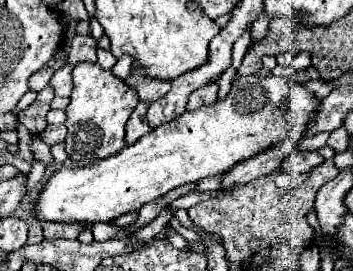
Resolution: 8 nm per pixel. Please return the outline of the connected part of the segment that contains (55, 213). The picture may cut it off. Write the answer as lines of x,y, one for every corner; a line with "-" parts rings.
239,77
229,95
225,99
217,99
211,105
203,105
197,111
185,111
177,119
157,127
155,131
141,137
137,143
127,145
117,155
111,155
103,161
97,161
87,167
63,167
55,169
47,183
43,185
37,201
35,201
35,219
39,221
57,221
57,223
109,223
125,213
139,211
145,203
159,199
167,191
197,183
205,177
213,177
219,173
229,171
233,165
241,163
241,159
249,159
249,155
255,155
259,151
265,151
265,147
273,147
273,143
281,143
281,139
301,139
309,123
315,119
319,111
319,99
305,89
301,83
289,77

